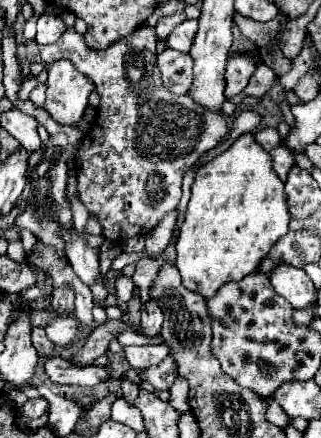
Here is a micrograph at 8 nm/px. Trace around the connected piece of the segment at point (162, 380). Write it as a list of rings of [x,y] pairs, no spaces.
[[[171,354],[160,363],[160,365],[156,365],[156,367],[150,367],[150,369],[146,369],[146,373],[142,375],[142,379],[144,381],[148,381],[148,383],[152,383],[156,389],[170,389],[170,385],[174,383],[174,379],[176,379],[176,373],[172,373],[172,367],[174,367],[174,359]]]

